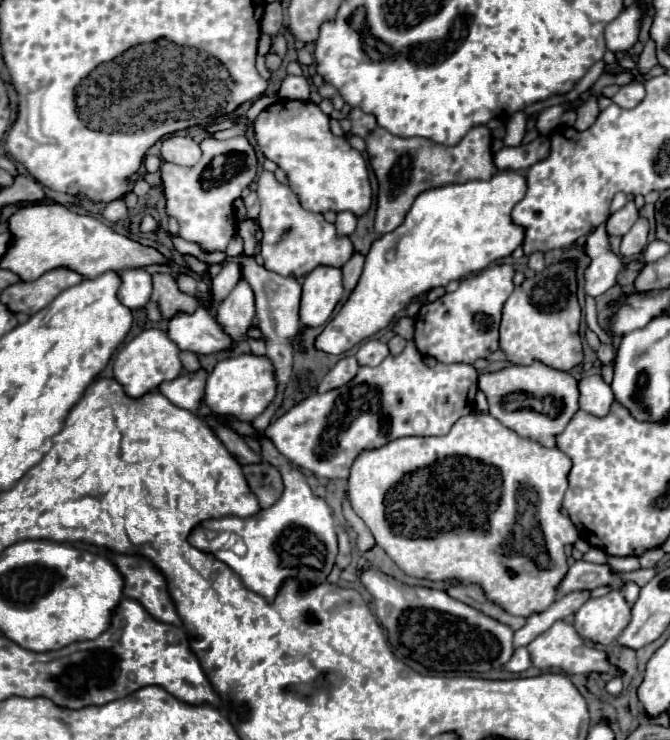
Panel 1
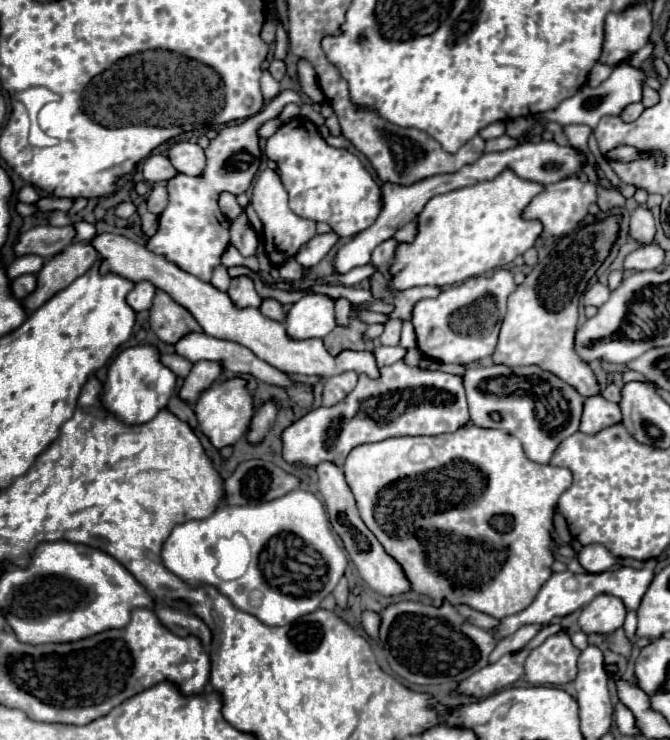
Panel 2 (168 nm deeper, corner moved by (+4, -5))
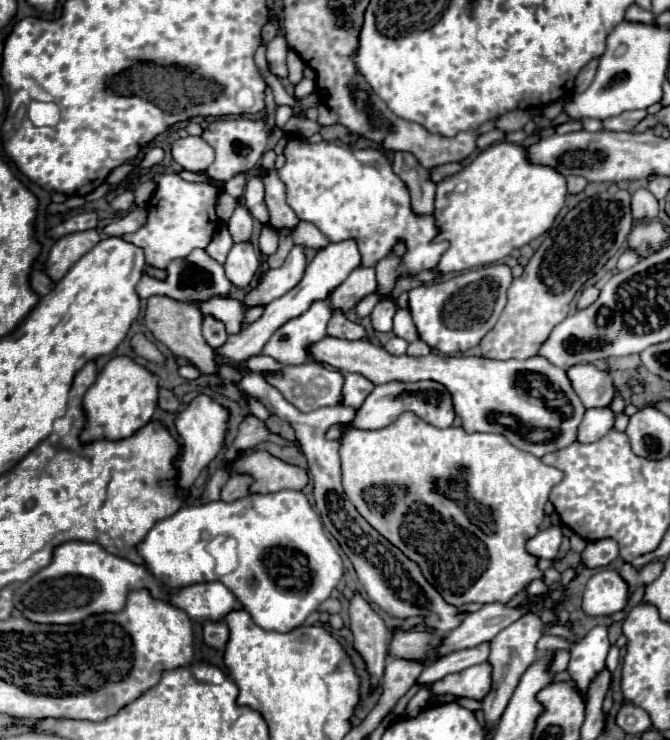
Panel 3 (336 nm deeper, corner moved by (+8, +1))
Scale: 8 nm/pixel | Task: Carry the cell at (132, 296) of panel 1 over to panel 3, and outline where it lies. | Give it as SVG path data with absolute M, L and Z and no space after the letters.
M194 249L194 253L190 253L190 257L186 257L182 261L172 261L168 267L166 281L156 281L144 273L136 285L136 293L140 299L148 299L152 295L168 295L168 297L172 297L176 301L184 301L184 303L196 303L196 301L202 301L202 299L208 299L214 295L228 295L230 289L232 289L232 285L224 275L224 267L218 265L212 257L208 257L208 253L204 249Z

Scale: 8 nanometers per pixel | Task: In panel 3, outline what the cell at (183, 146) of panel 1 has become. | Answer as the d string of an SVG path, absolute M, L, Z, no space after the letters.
M184 137L172 143L172 159L188 171L206 171L214 161L214 151L202 137Z

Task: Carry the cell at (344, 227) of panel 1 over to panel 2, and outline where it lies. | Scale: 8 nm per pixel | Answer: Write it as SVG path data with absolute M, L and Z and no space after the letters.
M326 233L326 235L316 235L314 239L310 239L310 243L302 245L296 261L302 265L302 269L310 269L314 267L316 263L320 263L324 259L324 255L332 249L332 245L338 241L338 235L336 233Z

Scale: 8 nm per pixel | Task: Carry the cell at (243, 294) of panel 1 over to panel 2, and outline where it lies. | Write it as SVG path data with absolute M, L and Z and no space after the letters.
M248 275L234 277L234 279L230 281L228 295L232 297L232 301L234 301L238 307L260 307L260 303L262 303L260 295L258 295L256 289L254 289L252 277L248 277Z

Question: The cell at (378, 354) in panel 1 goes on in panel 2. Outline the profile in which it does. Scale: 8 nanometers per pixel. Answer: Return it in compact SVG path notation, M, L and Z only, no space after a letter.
M400 345L398 347L376 347L374 349L374 355L376 355L376 361L378 361L378 367L386 367L386 365L394 365L396 361L404 359L406 355L406 349L402 349Z

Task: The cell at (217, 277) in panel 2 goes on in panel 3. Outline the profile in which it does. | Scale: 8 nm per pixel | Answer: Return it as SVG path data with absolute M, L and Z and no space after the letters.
M222 227L216 235L214 235L214 241L210 241L210 245L206 247L206 253L212 257L212 259L216 259L220 265L224 265L226 263L226 255L228 255L228 251L232 249L232 237L230 237L230 233L228 233L228 229L226 227Z

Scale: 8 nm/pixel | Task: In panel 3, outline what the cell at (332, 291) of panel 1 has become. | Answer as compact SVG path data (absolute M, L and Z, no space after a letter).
M314 301L308 311L286 321L274 331L262 353L274 357L284 365L296 365L310 361L306 347L320 341L326 335L326 323L330 319L330 307L326 301Z

